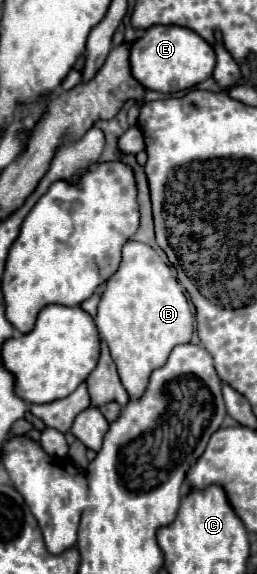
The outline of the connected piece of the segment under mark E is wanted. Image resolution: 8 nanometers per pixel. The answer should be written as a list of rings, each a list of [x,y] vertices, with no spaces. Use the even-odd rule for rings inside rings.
[[[154,26],[148,28],[130,46],[130,70],[132,76],[150,90],[156,92],[180,92],[188,90],[208,76],[212,76],[216,66],[214,48],[200,38],[194,30],[182,26]]]

